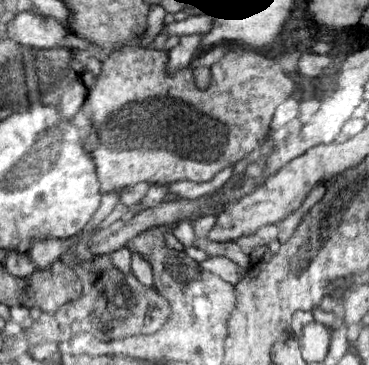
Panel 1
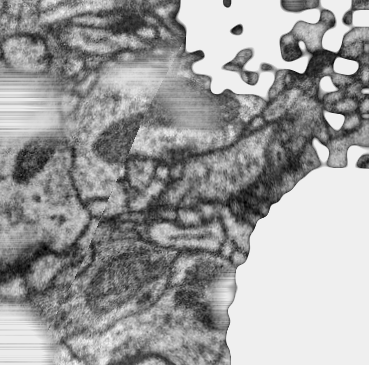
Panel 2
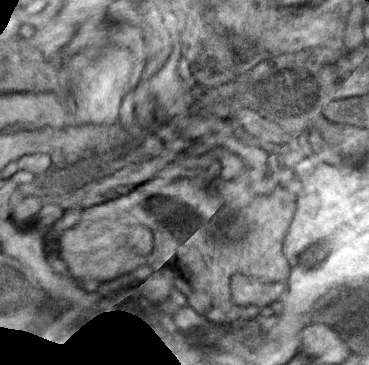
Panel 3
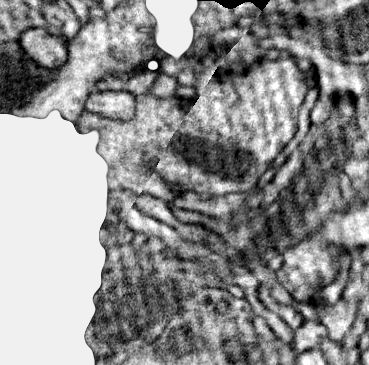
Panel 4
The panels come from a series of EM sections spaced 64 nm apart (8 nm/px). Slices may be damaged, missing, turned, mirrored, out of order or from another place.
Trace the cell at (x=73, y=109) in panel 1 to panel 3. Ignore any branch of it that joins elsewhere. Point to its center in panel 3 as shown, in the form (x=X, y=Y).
(x=244, y=290)

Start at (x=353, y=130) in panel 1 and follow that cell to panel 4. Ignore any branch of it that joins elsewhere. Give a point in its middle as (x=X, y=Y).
(x=361, y=173)

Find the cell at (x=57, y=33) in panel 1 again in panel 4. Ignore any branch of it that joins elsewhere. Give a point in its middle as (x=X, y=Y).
(x=47, y=52)

